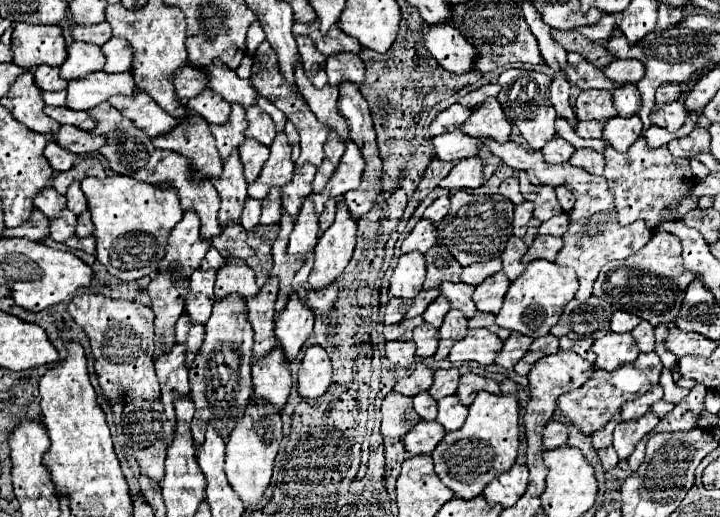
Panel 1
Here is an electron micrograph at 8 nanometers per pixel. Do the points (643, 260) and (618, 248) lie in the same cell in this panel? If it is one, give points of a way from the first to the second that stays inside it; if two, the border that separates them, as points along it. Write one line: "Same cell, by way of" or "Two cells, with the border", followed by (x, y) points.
Two cells, with the border (615, 260), (624, 260), (636, 254), (651, 240), (653, 232)

